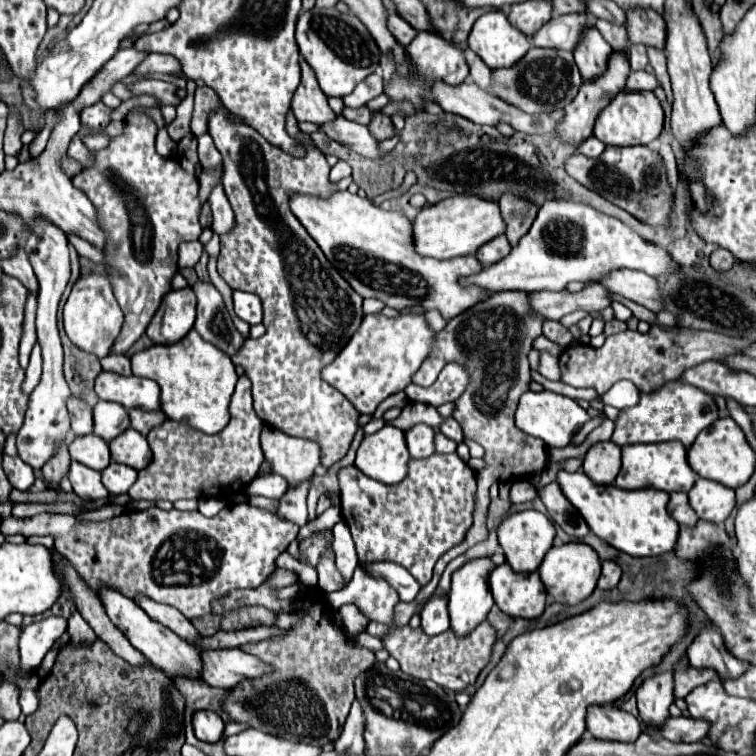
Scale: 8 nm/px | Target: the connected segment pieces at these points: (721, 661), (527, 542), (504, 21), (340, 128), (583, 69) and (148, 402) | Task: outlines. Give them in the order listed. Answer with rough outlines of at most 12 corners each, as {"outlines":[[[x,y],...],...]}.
{"outlines":[[[708,621],[686,655],[690,665],[716,669],[720,679],[738,677],[748,663],[724,649]],[[528,509],[504,519],[498,543],[516,573],[540,567],[554,525]],[[504,11],[478,17],[468,47],[490,67],[532,47]],[[342,115],[320,129],[368,159],[388,157],[368,127]],[[594,25],[582,31],[574,59],[588,81],[604,73],[612,47]],[[112,371],[96,393],[126,409],[158,409],[158,383]]]}

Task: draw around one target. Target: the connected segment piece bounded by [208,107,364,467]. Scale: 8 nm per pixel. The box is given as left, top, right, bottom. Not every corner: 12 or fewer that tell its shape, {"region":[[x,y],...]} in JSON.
{"region":[[210,113],[236,217],[218,273],[266,333],[232,355],[254,411],[346,455],[358,411],[320,379],[364,319],[292,215],[330,165]]}

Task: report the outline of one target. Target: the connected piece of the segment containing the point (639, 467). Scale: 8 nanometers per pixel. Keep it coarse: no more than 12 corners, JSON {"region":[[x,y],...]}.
{"region":[[678,441],[626,445],[620,489],[688,493],[696,483]]}

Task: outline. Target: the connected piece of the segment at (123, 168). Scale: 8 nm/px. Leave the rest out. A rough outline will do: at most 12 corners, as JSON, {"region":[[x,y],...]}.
{"region":[[156,123],[72,179],[100,209],[124,311],[112,353],[146,331],[196,241],[198,179],[156,153]]}

